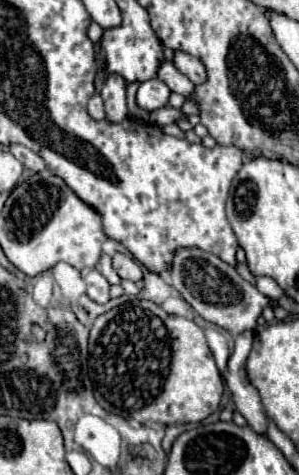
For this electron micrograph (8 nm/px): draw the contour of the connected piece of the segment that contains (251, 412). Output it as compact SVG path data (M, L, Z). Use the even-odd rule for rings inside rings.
M250 330L242 332L236 338L234 350L232 350L230 358L228 358L226 386L230 388L230 392L234 396L236 410L246 418L248 426L256 434L266 434L268 420L266 420L258 390L248 382L248 376L246 376L246 360L248 360L250 348L252 348L252 340L254 340L254 334Z

